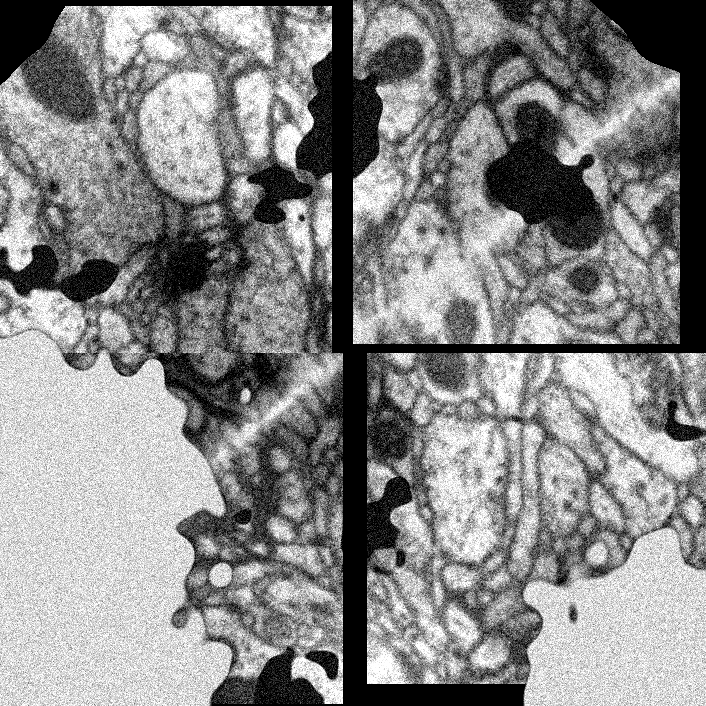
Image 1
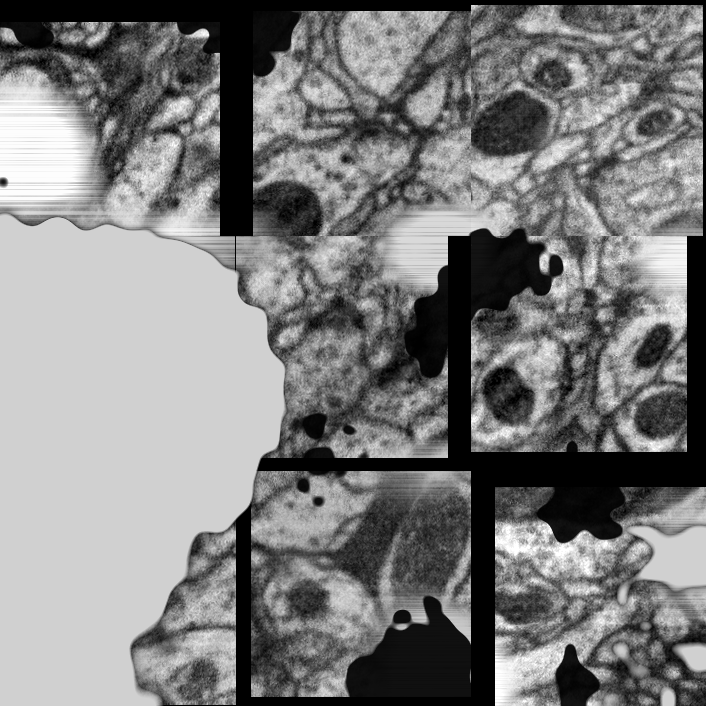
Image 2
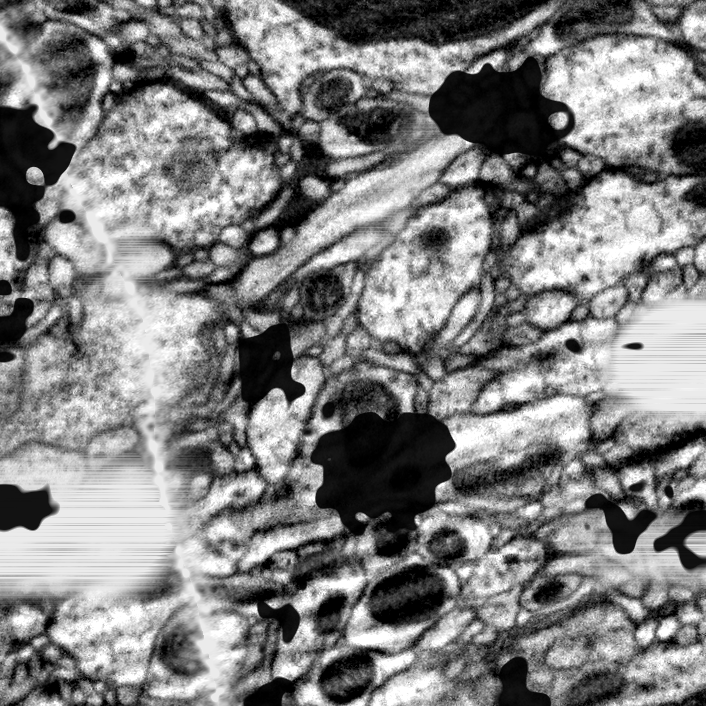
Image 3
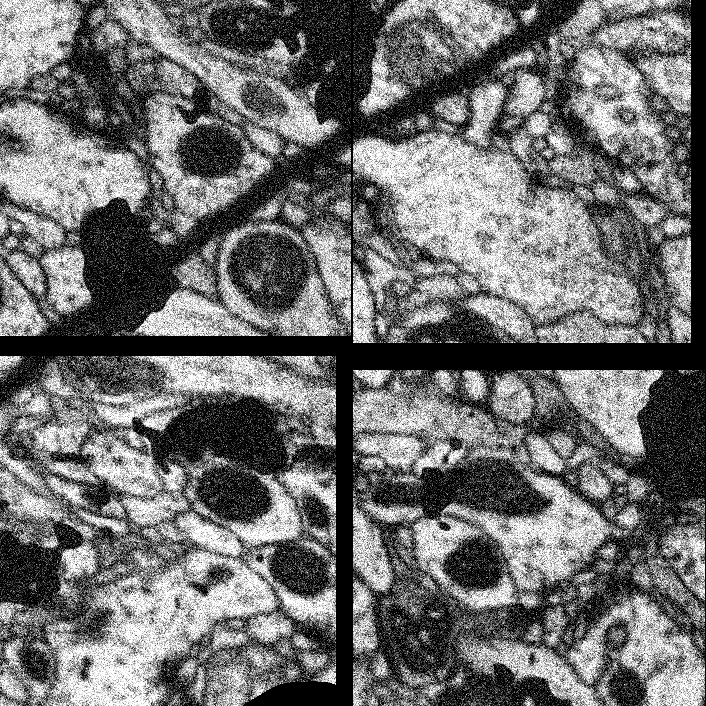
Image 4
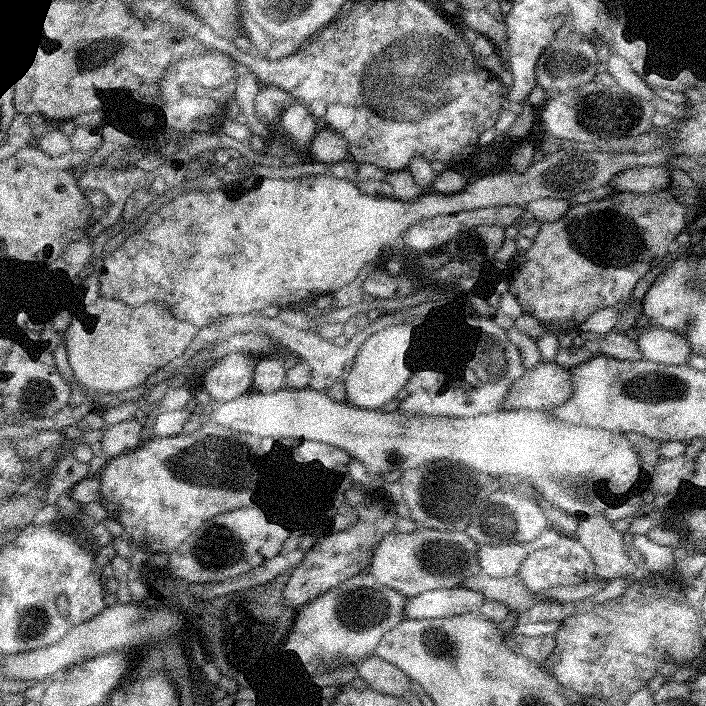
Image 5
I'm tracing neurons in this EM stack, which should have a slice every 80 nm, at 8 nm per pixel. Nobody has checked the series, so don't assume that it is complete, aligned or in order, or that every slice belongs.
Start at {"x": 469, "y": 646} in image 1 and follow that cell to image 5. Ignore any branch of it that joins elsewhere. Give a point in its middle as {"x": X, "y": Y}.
{"x": 657, "y": 178}

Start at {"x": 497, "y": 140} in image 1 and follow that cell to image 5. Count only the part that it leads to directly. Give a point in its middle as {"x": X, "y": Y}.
{"x": 335, "y": 557}

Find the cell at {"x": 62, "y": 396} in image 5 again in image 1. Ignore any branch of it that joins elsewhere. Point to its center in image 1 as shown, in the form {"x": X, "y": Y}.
{"x": 163, "y": 45}

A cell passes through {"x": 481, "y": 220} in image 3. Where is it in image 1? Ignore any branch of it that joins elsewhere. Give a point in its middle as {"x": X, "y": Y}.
{"x": 465, "y": 471}

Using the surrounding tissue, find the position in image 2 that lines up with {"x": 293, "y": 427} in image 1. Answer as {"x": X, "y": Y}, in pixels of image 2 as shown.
{"x": 123, "y": 48}

